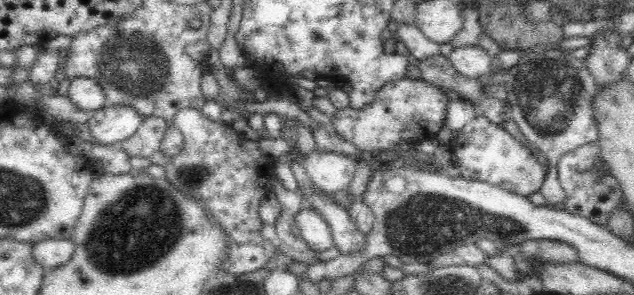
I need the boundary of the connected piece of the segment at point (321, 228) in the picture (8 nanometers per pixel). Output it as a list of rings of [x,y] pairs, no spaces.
[[[301,209],[294,215],[300,237],[314,252],[325,251],[334,245],[327,221],[312,209]]]

